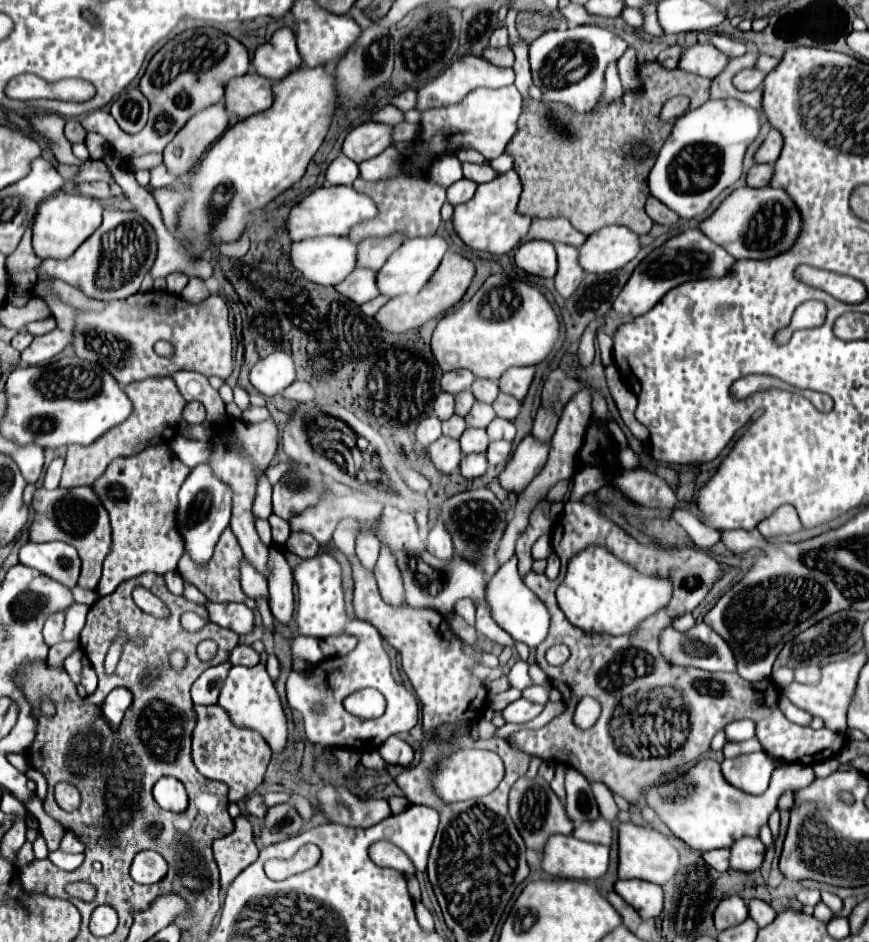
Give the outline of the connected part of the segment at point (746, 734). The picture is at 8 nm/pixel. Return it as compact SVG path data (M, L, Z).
M739 719L739 721L729 723L725 727L725 733L729 741L745 741L745 739L755 737L755 723L749 719Z

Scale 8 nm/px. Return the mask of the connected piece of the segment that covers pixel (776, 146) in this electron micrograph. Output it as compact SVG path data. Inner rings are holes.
M771 129L765 143L755 153L755 161L757 163L775 163L777 157L781 155L781 145L783 145L781 133L777 133L777 129Z

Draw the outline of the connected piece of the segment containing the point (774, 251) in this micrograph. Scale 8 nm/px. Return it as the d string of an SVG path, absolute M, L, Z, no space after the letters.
M771 185L761 189L739 187L699 225L699 229L711 241L727 249L735 259L771 259L787 253L795 245L801 235L801 213L783 189Z

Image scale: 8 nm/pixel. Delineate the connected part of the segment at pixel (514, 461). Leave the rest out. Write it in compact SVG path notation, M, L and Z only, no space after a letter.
M525 437L517 451L513 453L511 461L507 463L505 471L499 475L499 481L505 489L519 493L525 489L545 467L549 455L549 443L543 443L535 437Z

